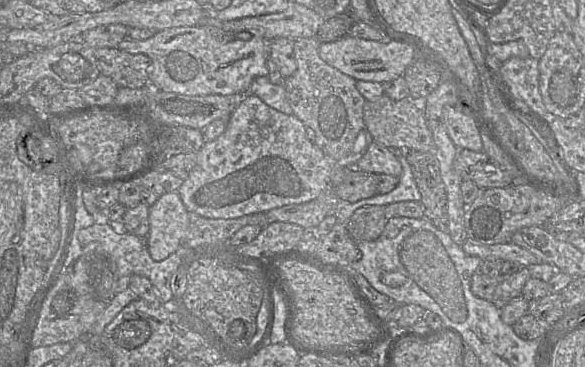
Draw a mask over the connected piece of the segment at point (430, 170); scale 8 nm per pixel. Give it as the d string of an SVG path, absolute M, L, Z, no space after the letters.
M409 150L406 159L422 197L425 218L448 232L447 193L434 152Z

